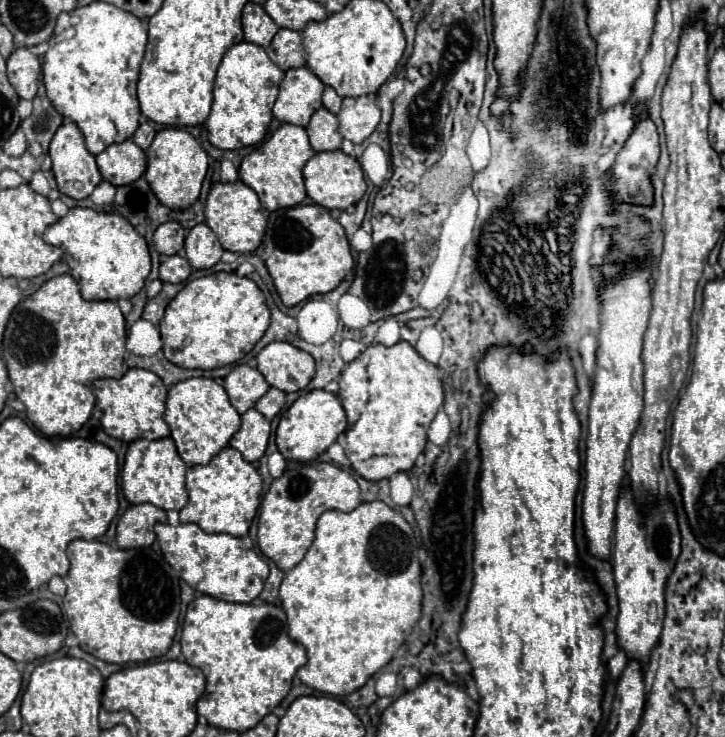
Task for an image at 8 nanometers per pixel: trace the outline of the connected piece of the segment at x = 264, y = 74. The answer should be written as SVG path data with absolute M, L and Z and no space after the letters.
M252 42L234 44L224 54L214 82L212 112L206 120L210 144L220 150L236 150L262 142L272 122L272 106L282 78L284 72L268 58L262 46Z

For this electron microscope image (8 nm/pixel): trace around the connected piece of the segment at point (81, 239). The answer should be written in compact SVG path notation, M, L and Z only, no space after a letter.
M72 208L64 218L48 226L44 230L44 240L52 246L62 248L64 260L70 266L70 274L80 284L80 294L84 300L120 300L120 298L132 298L144 288L146 276L150 274L150 254L146 240L136 234L134 226L120 218L116 212L96 212L90 208Z

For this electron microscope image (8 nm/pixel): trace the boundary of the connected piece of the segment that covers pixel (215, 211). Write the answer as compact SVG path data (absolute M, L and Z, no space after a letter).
M236 180L232 184L216 182L208 194L204 214L206 214L206 224L218 236L222 248L230 250L230 252L238 252L238 254L254 252L260 246L262 236L266 232L268 210L260 204L256 192L240 180Z

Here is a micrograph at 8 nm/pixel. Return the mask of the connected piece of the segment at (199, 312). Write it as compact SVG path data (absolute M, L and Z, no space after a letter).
M212 272L202 278L188 282L166 306L164 318L160 320L160 334L162 334L162 352L170 362L184 368L202 368L212 370L226 364L234 364L244 358L254 344L264 336L270 324L270 312L264 302L262 290L250 278L240 278L234 272Z

